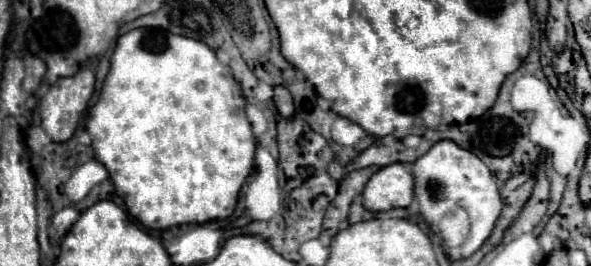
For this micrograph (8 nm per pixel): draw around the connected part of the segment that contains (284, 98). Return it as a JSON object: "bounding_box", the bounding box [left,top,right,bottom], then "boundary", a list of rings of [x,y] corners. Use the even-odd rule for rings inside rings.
{"bounding_box":[273,85,293,117],"boundary":[[[275,85],[273,91],[275,91],[273,101],[275,101],[279,113],[281,113],[283,117],[293,117],[293,99],[291,99],[289,89],[287,89],[285,85]]]}

